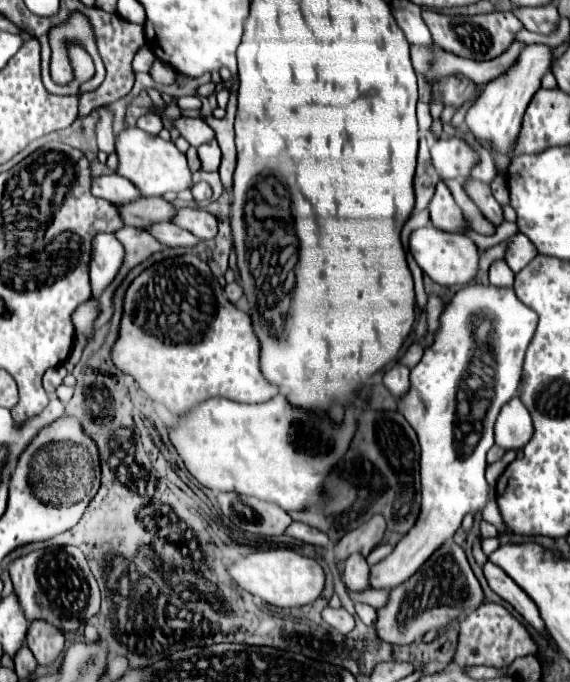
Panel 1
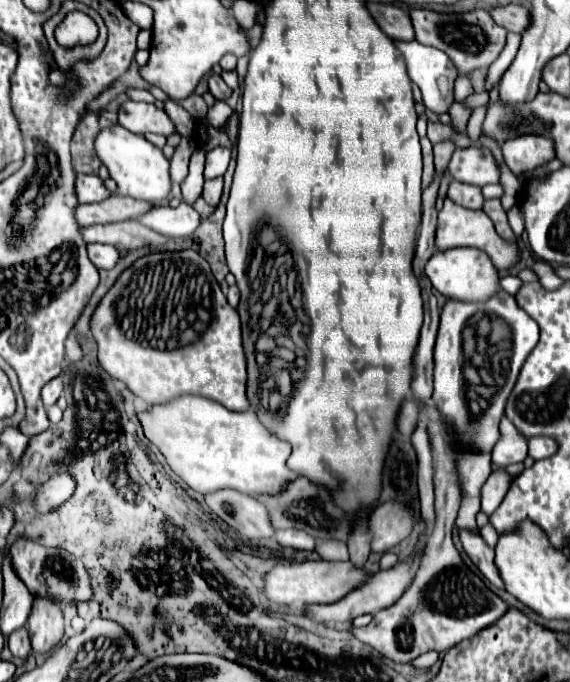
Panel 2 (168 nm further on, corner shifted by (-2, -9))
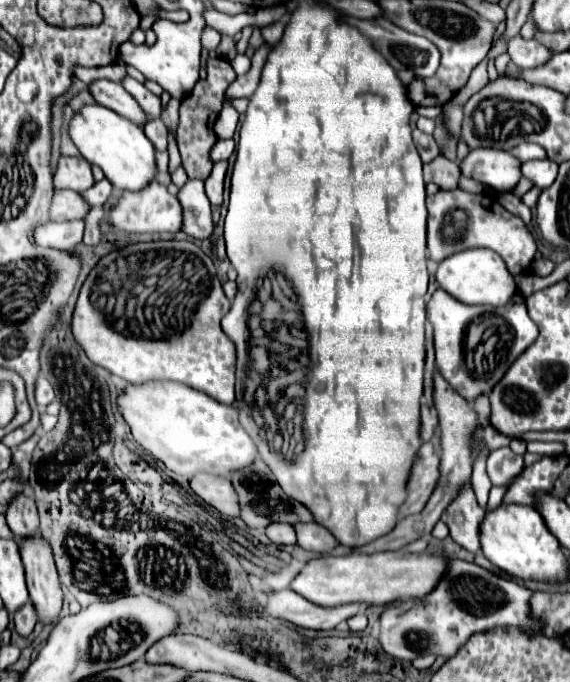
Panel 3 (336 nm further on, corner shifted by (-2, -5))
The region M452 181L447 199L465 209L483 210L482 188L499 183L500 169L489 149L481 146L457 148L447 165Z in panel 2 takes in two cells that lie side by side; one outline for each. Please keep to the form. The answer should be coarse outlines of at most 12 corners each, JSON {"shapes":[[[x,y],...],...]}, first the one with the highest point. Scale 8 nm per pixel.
{"shapes":[[[457,148],[452,179],[475,187],[499,183],[489,149]],[[452,180],[447,199],[465,209],[483,210],[482,188]]]}

